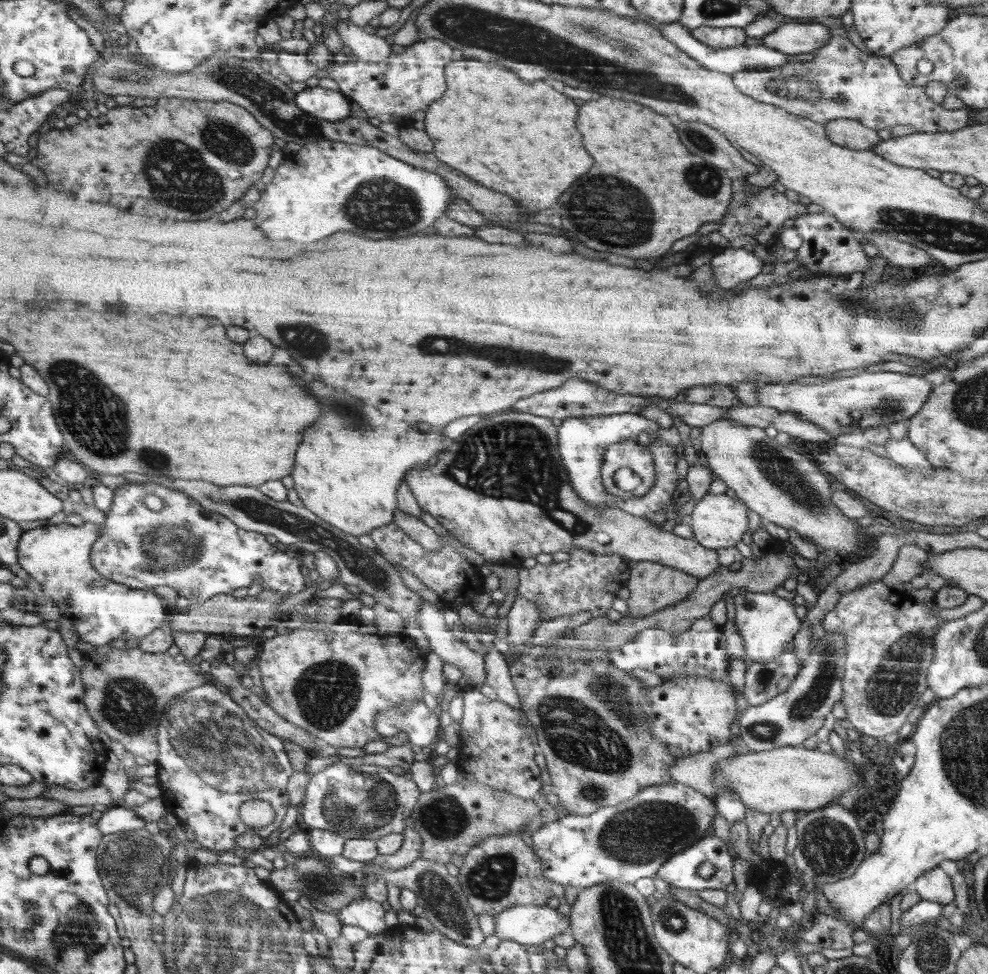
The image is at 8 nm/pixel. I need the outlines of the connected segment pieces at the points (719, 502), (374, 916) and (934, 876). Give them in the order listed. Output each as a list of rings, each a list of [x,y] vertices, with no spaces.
[[[710,493],[690,506],[684,514],[684,519],[692,526],[693,539],[704,548],[710,548],[710,550],[730,548],[730,546],[736,546],[736,542],[740,542],[740,538],[748,530],[746,507],[748,506],[744,506],[744,503],[740,504],[736,502],[736,498],[726,494],[712,495]]]
[[[368,897],[364,900],[350,902],[348,906],[344,906],[337,913],[340,924],[360,926],[360,928],[364,928],[366,932],[372,934],[382,933],[388,927],[382,903]]]
[[[939,866],[920,875],[908,890],[917,892],[924,900],[940,902],[943,905],[955,900],[951,877]]]

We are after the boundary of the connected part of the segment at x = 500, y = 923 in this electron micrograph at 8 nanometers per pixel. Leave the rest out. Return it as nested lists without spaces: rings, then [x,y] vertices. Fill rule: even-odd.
[[[518,905],[494,916],[494,935],[518,944],[544,943],[554,936],[570,931],[568,916],[547,905]]]

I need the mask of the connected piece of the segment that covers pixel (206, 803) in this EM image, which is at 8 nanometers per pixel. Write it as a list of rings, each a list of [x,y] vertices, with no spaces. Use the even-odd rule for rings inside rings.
[[[206,684],[174,699],[158,736],[161,740],[161,758],[158,760],[161,797],[169,813],[194,830],[197,845],[221,854],[233,851],[237,847],[236,837],[242,834],[258,835],[266,841],[267,836],[279,830],[290,805],[287,782],[294,771],[285,754],[284,741],[258,726],[246,710],[237,704],[230,691],[218,684]],[[254,799],[268,801],[275,810],[275,820],[265,828],[248,827],[240,819],[240,805]]]

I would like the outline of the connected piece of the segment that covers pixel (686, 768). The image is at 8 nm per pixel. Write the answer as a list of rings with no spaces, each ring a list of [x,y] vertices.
[[[722,744],[722,748],[702,752],[698,755],[676,760],[676,764],[669,770],[672,781],[678,781],[697,789],[708,797],[717,807],[717,798],[714,798],[714,769],[722,760],[736,756],[732,744]]]

